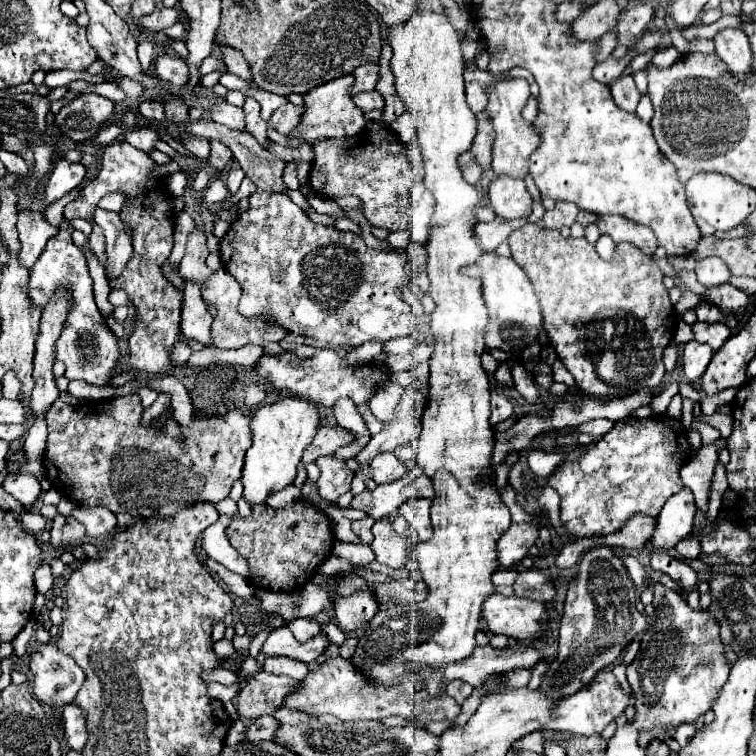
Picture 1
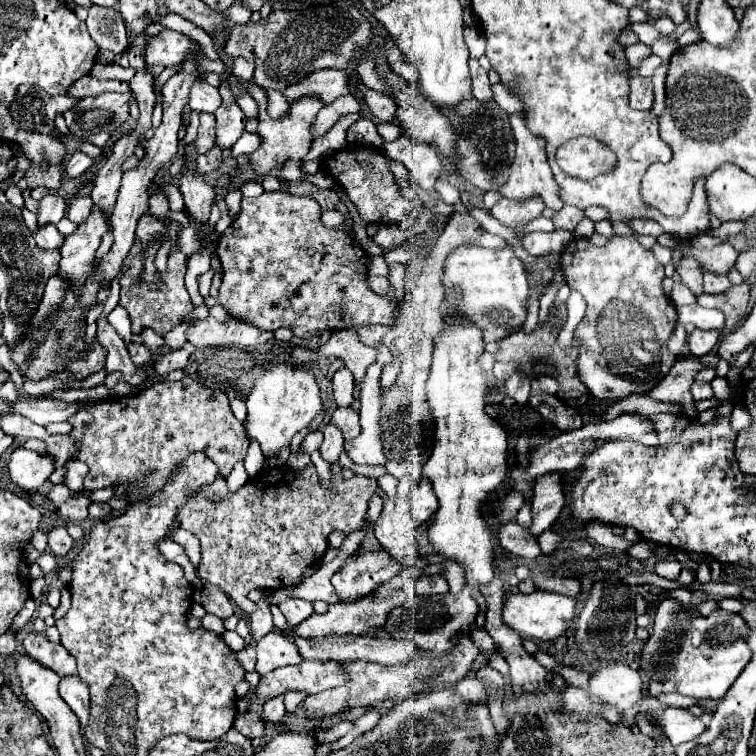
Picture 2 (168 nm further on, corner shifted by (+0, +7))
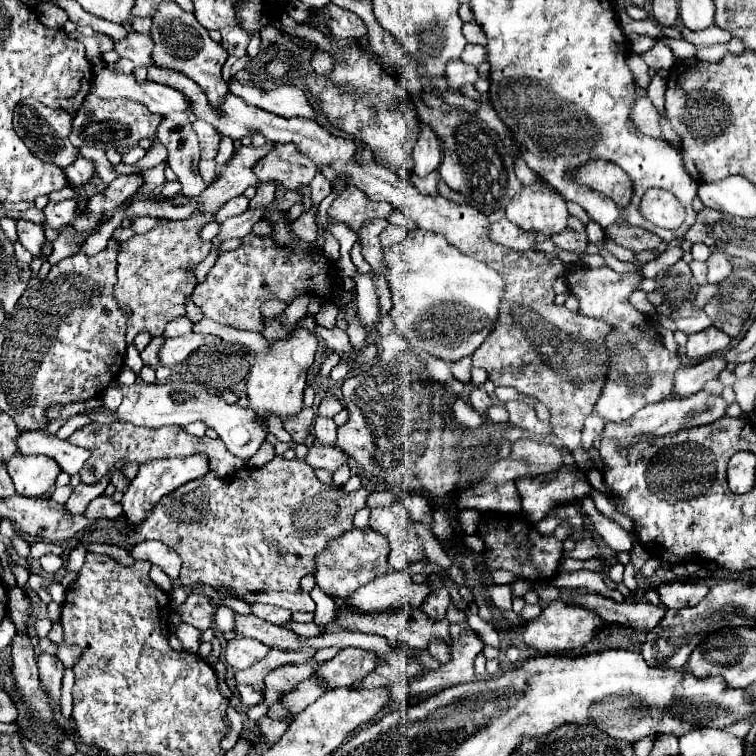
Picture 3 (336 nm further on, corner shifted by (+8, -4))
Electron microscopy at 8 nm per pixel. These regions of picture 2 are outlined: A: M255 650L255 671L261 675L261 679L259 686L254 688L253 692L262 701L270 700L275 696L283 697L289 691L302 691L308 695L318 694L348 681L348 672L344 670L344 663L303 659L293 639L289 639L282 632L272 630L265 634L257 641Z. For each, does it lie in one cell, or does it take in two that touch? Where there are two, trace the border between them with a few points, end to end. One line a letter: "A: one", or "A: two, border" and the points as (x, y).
A: two, border (303, 659), (297, 663), (275, 667), (261, 675)

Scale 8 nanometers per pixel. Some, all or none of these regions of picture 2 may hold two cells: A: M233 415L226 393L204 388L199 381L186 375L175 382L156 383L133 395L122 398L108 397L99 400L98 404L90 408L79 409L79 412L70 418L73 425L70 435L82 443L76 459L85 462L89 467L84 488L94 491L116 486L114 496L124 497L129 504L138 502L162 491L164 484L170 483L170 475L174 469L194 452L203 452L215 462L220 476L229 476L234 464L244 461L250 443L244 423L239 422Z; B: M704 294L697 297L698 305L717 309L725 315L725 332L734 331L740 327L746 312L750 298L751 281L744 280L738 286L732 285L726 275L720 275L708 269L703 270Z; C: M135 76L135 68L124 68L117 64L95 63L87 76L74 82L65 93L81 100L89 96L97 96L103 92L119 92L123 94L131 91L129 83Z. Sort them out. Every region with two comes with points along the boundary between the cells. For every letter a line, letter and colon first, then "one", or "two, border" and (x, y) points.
A: one
B: two, border (732, 285), (727, 291), (717, 294), (713, 291), (704, 293)
C: two, border (88, 75), (101, 80), (117, 78), (127, 82)

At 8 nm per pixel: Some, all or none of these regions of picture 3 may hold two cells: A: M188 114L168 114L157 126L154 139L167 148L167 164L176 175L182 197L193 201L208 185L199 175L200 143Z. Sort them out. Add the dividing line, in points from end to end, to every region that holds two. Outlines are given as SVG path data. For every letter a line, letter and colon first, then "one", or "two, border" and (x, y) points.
A: one

